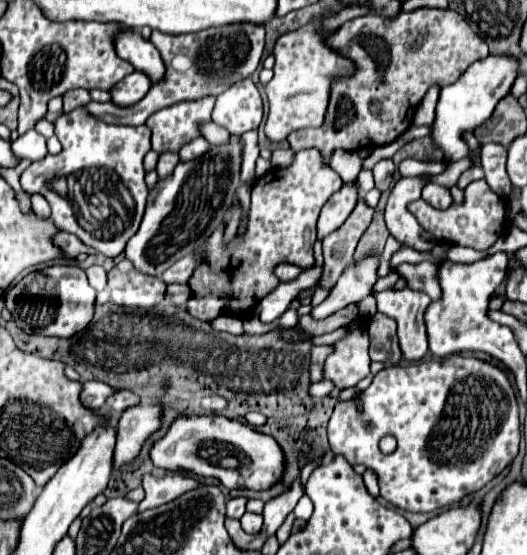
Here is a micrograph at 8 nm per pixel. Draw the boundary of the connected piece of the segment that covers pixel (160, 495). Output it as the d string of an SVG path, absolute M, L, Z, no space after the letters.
M182 472L166 474L164 478L156 478L156 476L146 474L142 478L142 488L144 488L146 496L138 504L138 512L162 506L162 504L182 496L186 490L192 490L194 486L198 486L198 480L194 476L182 474Z

